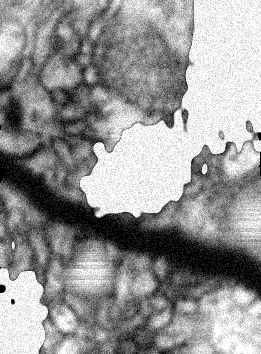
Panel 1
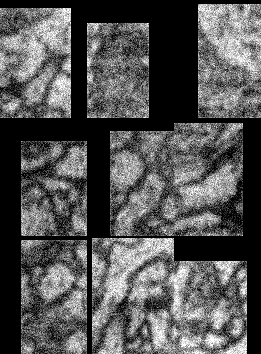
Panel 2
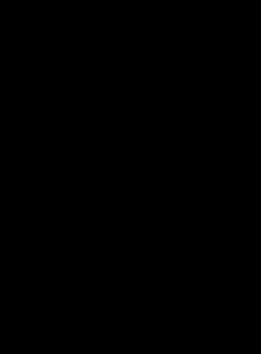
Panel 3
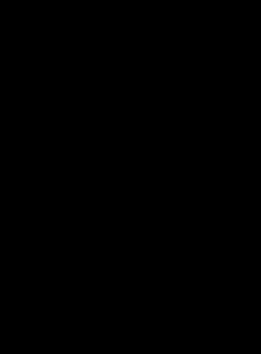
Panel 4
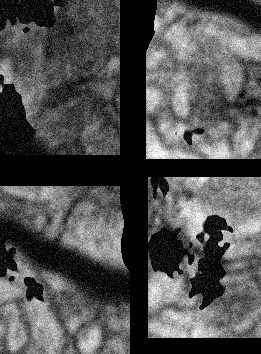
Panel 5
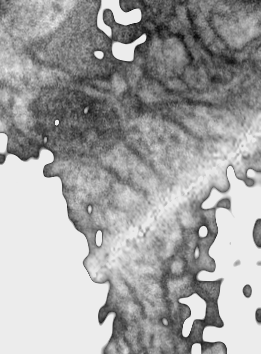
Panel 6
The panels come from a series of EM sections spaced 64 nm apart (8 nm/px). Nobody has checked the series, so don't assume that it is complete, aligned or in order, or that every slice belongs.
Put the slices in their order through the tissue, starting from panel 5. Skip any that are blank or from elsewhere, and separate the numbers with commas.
5, 2, 6, 1

